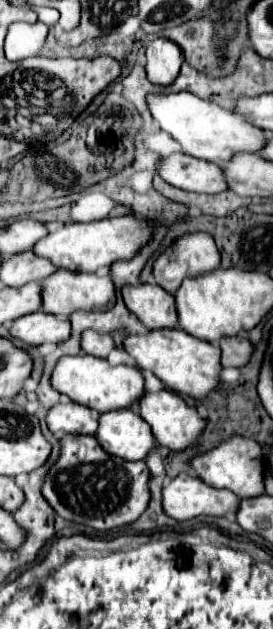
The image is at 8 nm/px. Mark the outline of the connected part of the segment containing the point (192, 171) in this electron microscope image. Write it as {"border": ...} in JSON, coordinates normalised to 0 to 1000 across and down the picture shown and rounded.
{"border":[[[678,243],[604,250],[575,275],[612,291],[707,307],[817,307],[839,300],[824,275],[802,262]]]}

